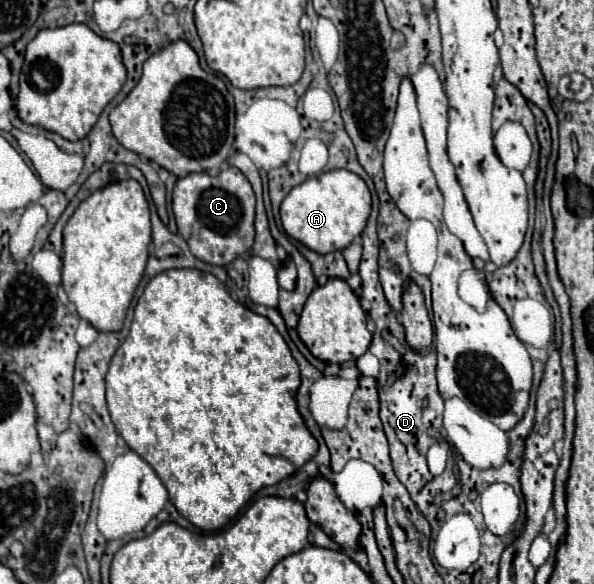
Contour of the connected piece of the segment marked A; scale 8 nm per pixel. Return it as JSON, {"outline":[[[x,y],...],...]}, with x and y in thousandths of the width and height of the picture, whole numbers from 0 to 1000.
{"outline":[[[566,289],[522,303],[498,317],[471,351],[471,375],[481,402],[512,416],[532,433],[576,430],[603,406],[623,368],[623,327],[616,313],[593,293]]]}

